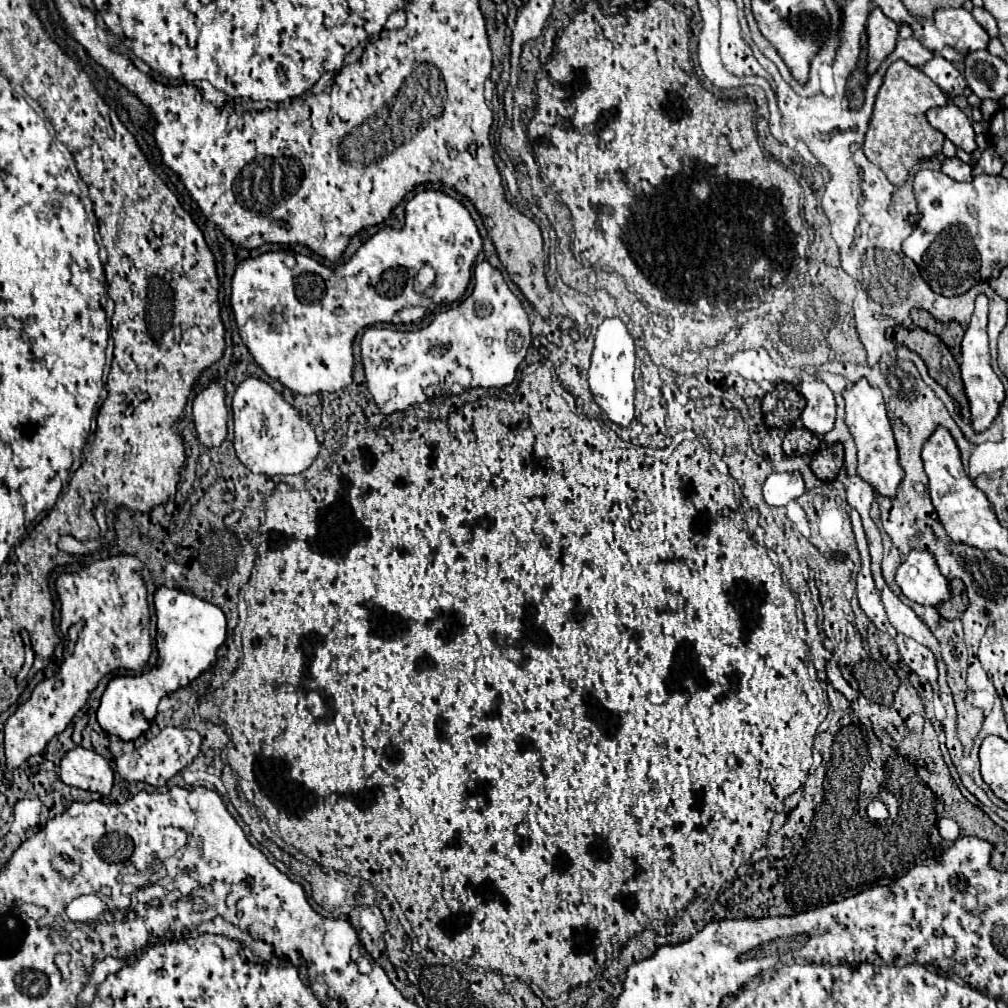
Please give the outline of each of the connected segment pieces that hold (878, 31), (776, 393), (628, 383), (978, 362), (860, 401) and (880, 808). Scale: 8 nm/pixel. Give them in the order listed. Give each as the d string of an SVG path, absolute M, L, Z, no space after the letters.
M873 8L869 12L867 20L867 36L869 36L869 62L867 62L867 74L873 74L887 54L893 52L895 40L897 40L897 24L889 20L881 8Z
M779 382L775 386L773 392L769 392L765 398L763 398L763 422L771 428L793 428L793 424L801 418L801 412L805 408L805 400L803 396L795 390L795 386L791 386L789 382Z
M607 318L595 334L595 348L591 354L591 368L589 368L589 386L595 402L607 414L607 418L623 428L627 428L633 420L633 398L635 398L635 342L629 334L627 326L619 318Z
M979 296L975 300L975 312L971 316L969 328L963 336L961 344L961 378L965 384L965 394L971 406L971 426L975 432L983 432L991 426L995 416L999 414L1001 402L1005 398L1005 390L997 374L989 364L989 344L987 344L987 298Z
M865 378L855 382L851 388L843 392L845 400L845 424L857 444L859 450L859 464L857 464L857 476L873 486L873 490L881 496L893 498L895 488L901 482L901 466L897 462L897 446L891 432L891 424L885 412L885 402L879 388L871 388Z
M873 800L867 806L867 816L871 820L885 820L889 816L889 810L887 810L887 806L881 800Z

